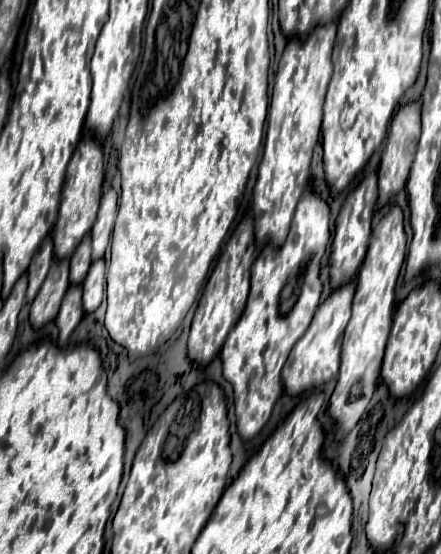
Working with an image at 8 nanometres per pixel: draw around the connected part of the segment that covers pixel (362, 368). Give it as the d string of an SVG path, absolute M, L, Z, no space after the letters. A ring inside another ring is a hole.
M392 206L388 214L374 226L366 258L360 266L356 280L356 296L352 304L352 318L344 332L342 356L338 382L330 398L330 416L338 422L338 438L342 438L356 420L362 418L372 392L380 381L380 370L384 356L384 346L392 326L394 314L394 291L402 262L406 256L406 234L402 226L400 206ZM360 394L360 396L354 396Z

